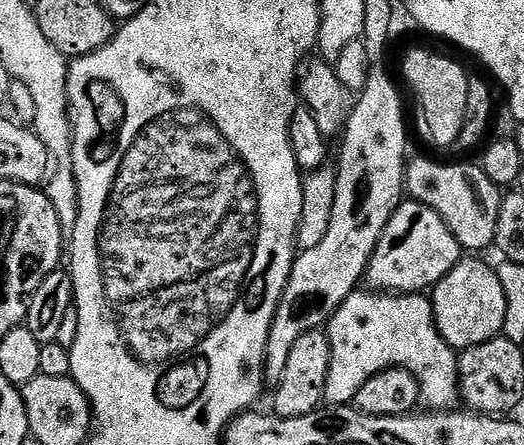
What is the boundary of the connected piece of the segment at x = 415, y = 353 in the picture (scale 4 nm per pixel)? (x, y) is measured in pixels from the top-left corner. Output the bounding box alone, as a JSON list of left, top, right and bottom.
[325,291,458,411]

